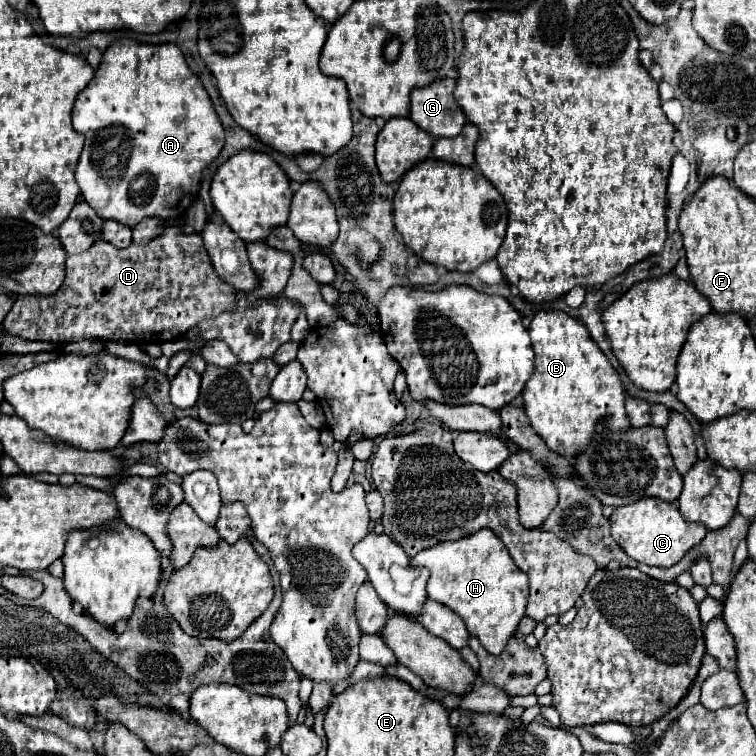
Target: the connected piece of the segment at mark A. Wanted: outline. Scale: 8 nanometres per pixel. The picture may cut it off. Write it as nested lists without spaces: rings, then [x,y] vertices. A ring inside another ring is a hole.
[[[131,39],[119,40],[108,47],[102,55],[102,63],[96,69],[96,79],[82,91],[78,93],[76,101],[74,101],[74,109],[72,109],[72,123],[74,129],[84,133],[86,143],[80,155],[80,161],[76,165],[76,181],[82,193],[82,199],[96,209],[96,213],[102,219],[114,219],[118,223],[124,223],[128,227],[134,227],[136,223],[140,223],[144,217],[160,217],[160,219],[174,219],[180,217],[190,203],[196,199],[198,193],[198,185],[200,185],[200,177],[202,177],[202,169],[208,167],[220,153],[220,149],[224,147],[224,127],[220,123],[220,117],[206,93],[206,89],[202,87],[200,79],[188,69],[182,51],[174,45],[174,43],[148,44],[137,43]]]

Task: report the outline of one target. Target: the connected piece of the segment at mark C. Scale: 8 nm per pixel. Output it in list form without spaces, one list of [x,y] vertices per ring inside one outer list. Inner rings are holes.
[[[646,497],[624,507],[616,507],[610,517],[610,523],[612,537],[632,559],[658,567],[670,567],[676,561],[680,561],[688,549],[692,549],[696,543],[704,539],[708,531],[704,525],[688,523],[680,515],[676,503],[662,501],[658,497]]]

